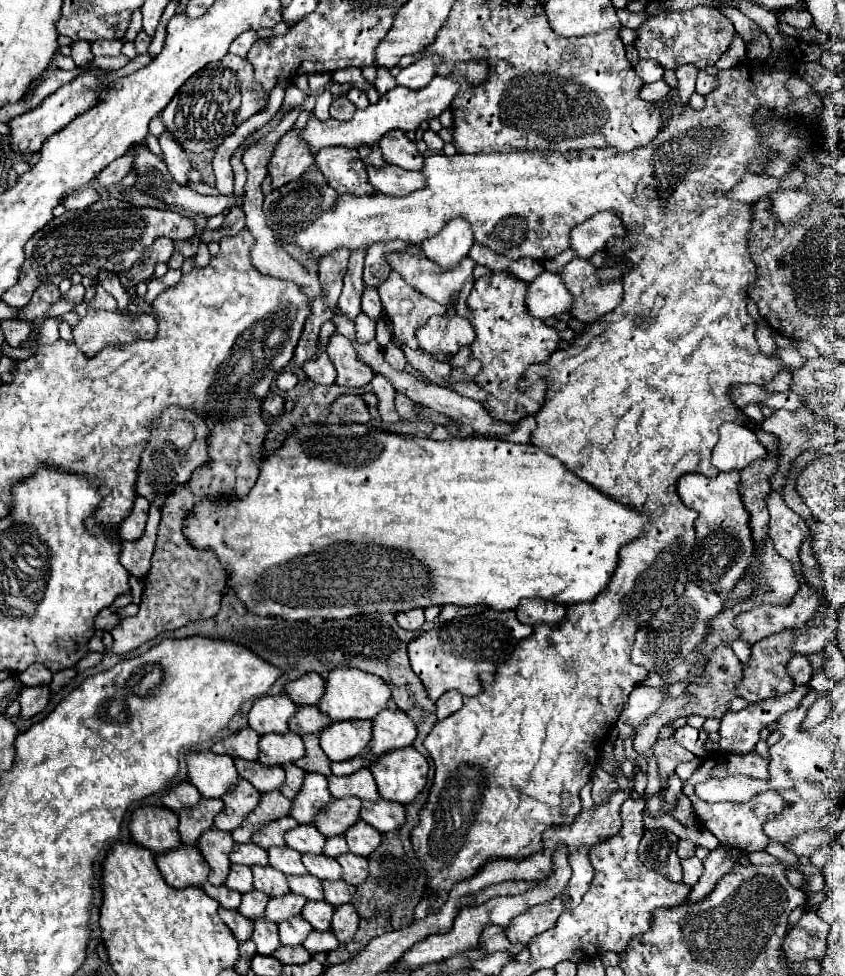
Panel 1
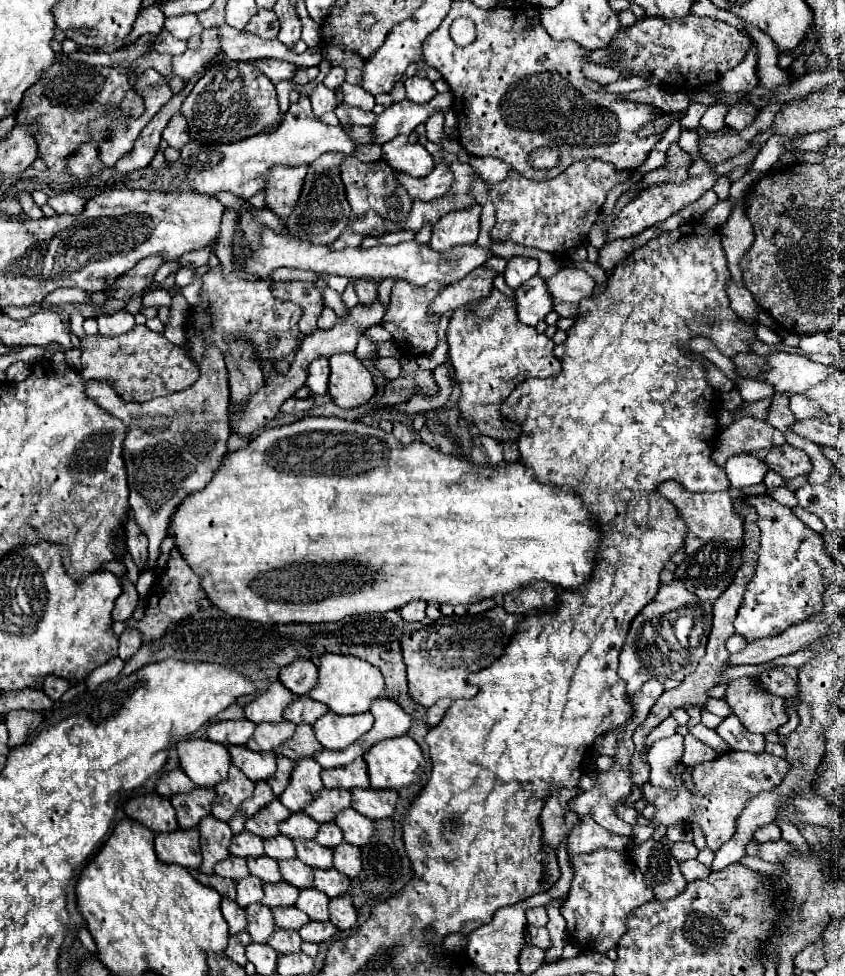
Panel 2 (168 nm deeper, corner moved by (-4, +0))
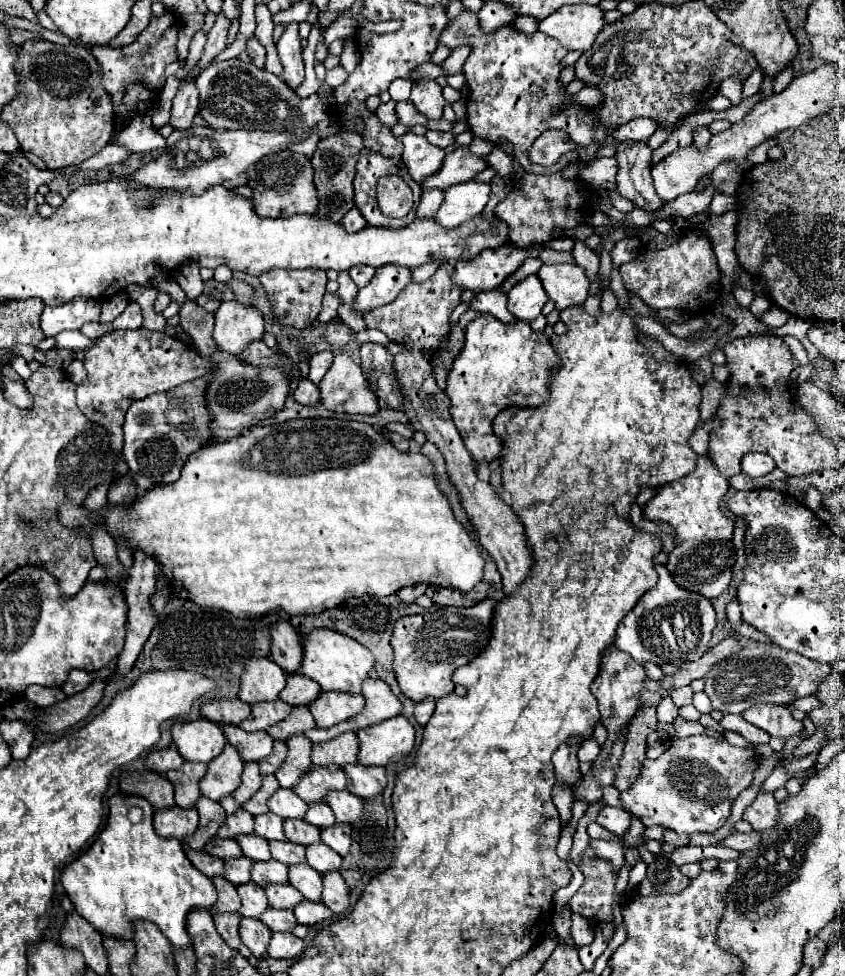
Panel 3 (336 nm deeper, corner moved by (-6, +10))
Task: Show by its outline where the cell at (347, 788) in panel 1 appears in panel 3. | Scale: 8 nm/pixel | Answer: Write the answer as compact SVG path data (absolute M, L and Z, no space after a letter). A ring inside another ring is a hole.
M346 732L328 744L312 744L312 764L314 766L346 766L358 760L358 738L354 732Z

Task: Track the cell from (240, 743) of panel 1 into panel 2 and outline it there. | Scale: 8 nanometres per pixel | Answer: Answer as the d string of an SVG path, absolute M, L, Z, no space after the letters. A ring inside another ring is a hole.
M228 720L216 722L208 728L208 738L218 744L228 746L246 746L248 738L254 734L256 724L250 720Z

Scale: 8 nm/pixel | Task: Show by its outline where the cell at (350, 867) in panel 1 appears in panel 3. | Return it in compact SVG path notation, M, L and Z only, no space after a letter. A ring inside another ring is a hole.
M332 824L332 828L320 828L320 838L324 844L328 844L334 852L338 852L340 856L346 856L348 850L350 850L350 824Z

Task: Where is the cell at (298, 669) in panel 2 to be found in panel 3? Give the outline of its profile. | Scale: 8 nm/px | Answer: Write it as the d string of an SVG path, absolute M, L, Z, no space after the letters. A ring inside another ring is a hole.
M278 620L272 626L272 660L286 672L298 672L302 662L300 634L286 620Z

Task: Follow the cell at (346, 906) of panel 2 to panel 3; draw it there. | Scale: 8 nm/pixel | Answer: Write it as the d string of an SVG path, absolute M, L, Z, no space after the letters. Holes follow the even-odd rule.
M326 872L322 876L322 904L326 904L334 914L342 914L348 908L348 886L338 872Z

